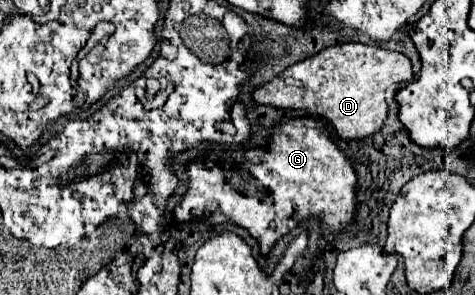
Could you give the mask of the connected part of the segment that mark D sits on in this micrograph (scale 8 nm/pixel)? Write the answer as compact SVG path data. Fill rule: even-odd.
M347 43L327 47L321 53L287 67L271 83L253 91L261 105L277 109L303 109L325 119L341 139L363 139L381 129L387 117L385 89L397 81L411 79L411 61L403 53L375 45ZM409 63L409 65L401 65Z

